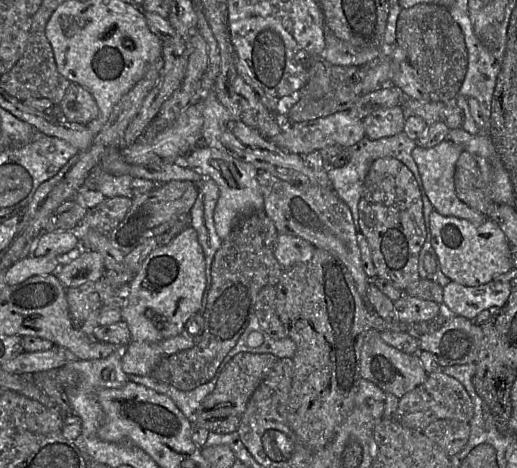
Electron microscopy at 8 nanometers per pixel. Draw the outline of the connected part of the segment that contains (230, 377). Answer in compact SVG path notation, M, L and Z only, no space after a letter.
M241 352L234 356L222 371L213 392L204 398L193 417L189 418L193 426L224 434L237 431L251 396L278 360L269 353Z

